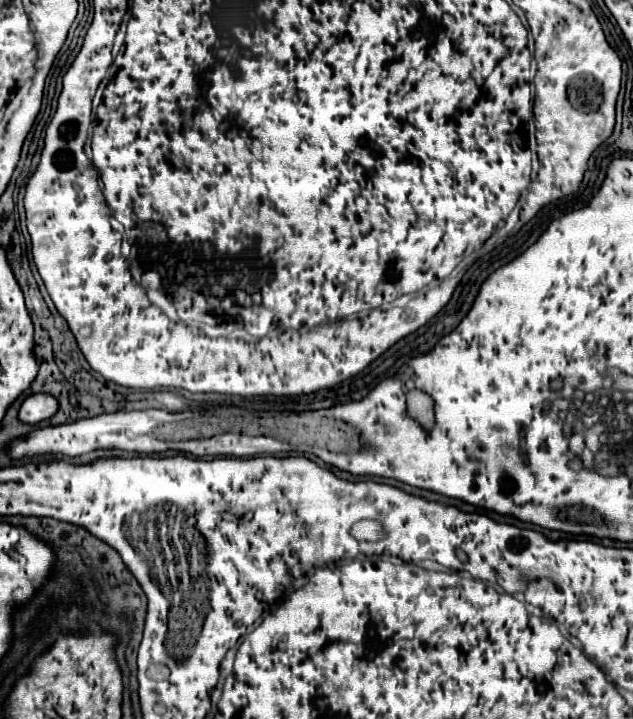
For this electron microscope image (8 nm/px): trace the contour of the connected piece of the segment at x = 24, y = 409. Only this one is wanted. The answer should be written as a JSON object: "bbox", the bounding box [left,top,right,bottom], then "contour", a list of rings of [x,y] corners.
{"bbox":[18,393,58,425],"contour":[[[32,393],[22,401],[22,405],[18,409],[18,419],[22,423],[34,425],[34,423],[40,423],[40,421],[52,417],[56,413],[56,409],[58,409],[58,403],[52,395]]]}

